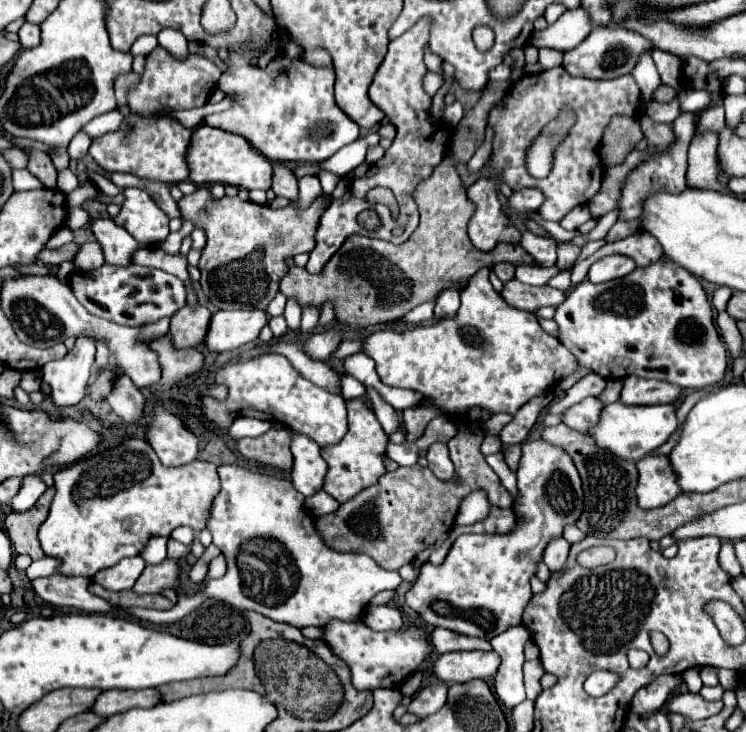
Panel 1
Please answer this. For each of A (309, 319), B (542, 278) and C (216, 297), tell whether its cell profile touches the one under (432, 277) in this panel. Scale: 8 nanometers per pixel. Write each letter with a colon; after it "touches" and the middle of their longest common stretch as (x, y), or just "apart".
A: touches (312, 306)
B: touches (525, 263)
C: touches (285, 275)

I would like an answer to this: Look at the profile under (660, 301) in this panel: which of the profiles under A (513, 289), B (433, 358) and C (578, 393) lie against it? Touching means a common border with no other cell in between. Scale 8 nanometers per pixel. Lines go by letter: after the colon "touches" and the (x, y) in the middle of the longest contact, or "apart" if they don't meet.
A: touches (563, 301)
B: touches (568, 349)
C: touches (600, 375)

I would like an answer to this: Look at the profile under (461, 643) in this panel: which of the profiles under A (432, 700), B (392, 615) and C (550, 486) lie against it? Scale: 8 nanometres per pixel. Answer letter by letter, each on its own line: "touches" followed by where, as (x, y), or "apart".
A: apart
B: apart
C: touches (462, 634)

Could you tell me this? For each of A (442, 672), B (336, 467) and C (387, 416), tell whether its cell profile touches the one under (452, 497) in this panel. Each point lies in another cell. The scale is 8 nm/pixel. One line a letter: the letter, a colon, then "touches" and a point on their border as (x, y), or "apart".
A: apart
B: touches (363, 489)
C: apart

